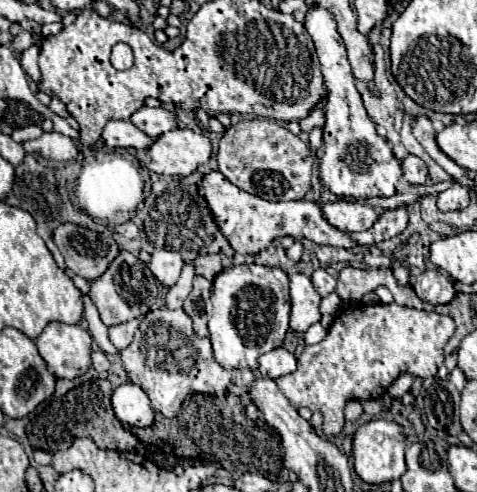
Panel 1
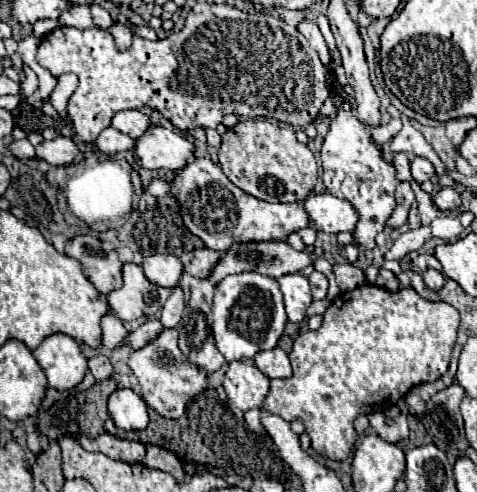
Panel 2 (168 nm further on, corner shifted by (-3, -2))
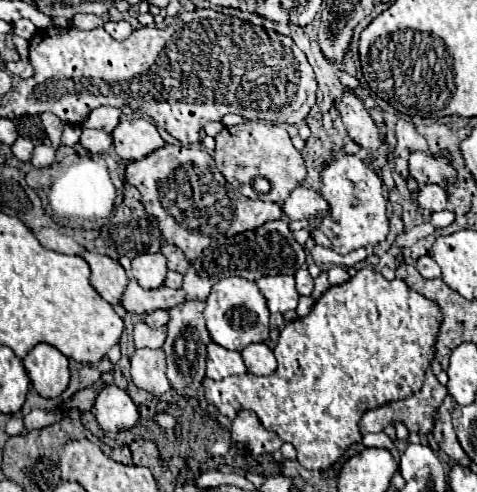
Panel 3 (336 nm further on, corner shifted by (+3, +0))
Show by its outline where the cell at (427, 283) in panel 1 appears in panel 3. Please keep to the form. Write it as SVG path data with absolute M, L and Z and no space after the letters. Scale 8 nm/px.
M421 256L417 260L415 268L419 270L419 274L423 278L441 278L441 268L439 268L439 264L431 256Z

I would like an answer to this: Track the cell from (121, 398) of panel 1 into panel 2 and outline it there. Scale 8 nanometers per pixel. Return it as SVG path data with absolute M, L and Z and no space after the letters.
M117 388L109 396L109 414L115 426L123 430L143 430L149 424L147 406L131 388Z

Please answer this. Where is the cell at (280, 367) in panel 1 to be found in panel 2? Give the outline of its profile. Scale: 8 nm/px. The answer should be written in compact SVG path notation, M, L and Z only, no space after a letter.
M281 348L259 352L255 356L255 364L269 378L291 378L291 374L293 374L289 356Z

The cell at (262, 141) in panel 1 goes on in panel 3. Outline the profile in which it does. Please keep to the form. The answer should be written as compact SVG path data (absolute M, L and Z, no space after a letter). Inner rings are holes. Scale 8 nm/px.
M243 122L233 128L223 128L215 136L215 142L217 146L215 146L213 158L217 162L217 170L225 176L225 180L233 188L237 188L247 198L257 198L265 202L283 202L289 196L289 192L303 182L307 174L301 152L295 150L287 130L279 124ZM257 176L263 176L269 180L271 194L259 194L253 190L251 182Z

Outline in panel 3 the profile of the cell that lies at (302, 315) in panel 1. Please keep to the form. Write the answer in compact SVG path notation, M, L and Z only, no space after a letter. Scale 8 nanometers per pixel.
M263 276L263 278L257 278L255 284L259 292L265 296L267 306L273 314L297 308L299 294L295 290L293 276Z

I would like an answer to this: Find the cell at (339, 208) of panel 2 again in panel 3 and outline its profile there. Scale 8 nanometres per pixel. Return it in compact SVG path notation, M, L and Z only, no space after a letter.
M303 186L295 188L281 204L283 216L287 216L289 220L307 220L311 216L319 216L327 212L327 208L329 206L321 194L317 194L311 188L303 188Z

